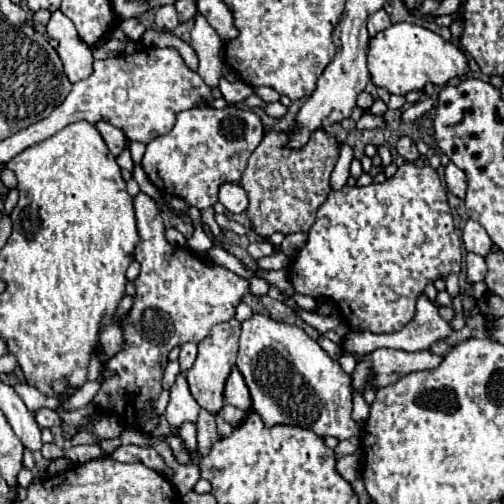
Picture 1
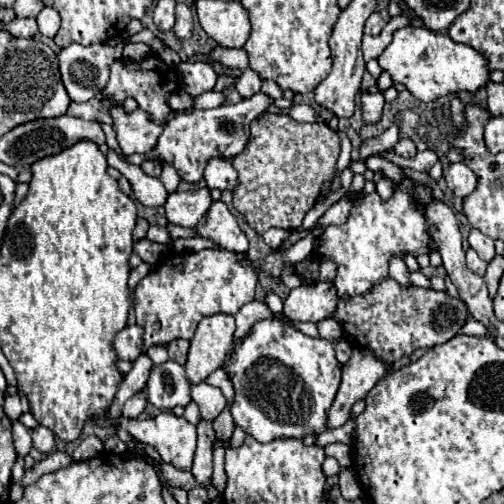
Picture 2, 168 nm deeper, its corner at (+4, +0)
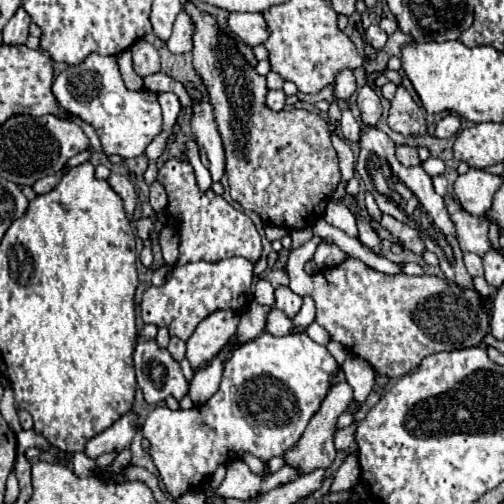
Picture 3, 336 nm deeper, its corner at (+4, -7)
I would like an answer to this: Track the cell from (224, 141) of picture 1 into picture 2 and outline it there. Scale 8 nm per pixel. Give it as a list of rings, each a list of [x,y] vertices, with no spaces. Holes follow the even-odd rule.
[[[256,93],[250,99],[242,99],[236,105],[222,105],[216,109],[194,109],[190,113],[180,113],[174,119],[170,119],[164,127],[164,131],[158,137],[158,143],[150,153],[136,153],[128,155],[126,161],[132,165],[142,165],[144,161],[158,161],[158,163],[170,163],[180,179],[188,183],[200,183],[204,177],[204,165],[212,157],[224,157],[232,161],[236,155],[240,155],[248,141],[250,141],[250,123],[264,113],[264,109],[272,103],[272,99],[264,93]]]

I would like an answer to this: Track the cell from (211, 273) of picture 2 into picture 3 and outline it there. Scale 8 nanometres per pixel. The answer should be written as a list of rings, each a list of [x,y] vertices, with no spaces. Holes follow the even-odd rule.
[[[228,258],[220,262],[190,262],[176,266],[172,278],[156,288],[150,286],[142,298],[142,320],[146,324],[168,326],[170,336],[188,340],[200,320],[216,310],[244,312],[250,302],[252,286],[252,262],[244,258]]]

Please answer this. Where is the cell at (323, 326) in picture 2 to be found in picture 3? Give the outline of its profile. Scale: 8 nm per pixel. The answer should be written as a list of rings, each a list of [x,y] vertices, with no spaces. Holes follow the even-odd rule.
[[[312,322],[312,324],[306,328],[306,334],[308,334],[314,342],[318,342],[318,344],[328,344],[328,342],[330,342],[328,332],[326,332],[318,322]]]

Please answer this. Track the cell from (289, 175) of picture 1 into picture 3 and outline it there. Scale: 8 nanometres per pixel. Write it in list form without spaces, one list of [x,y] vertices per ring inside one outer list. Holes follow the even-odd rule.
[[[186,2],[184,12],[190,16],[194,26],[192,66],[208,90],[208,98],[214,108],[216,124],[224,142],[226,174],[228,174],[232,198],[244,210],[254,210],[266,224],[274,224],[286,230],[302,230],[314,226],[324,216],[326,204],[330,202],[332,192],[340,182],[338,156],[330,140],[328,122],[320,114],[302,108],[272,112],[264,104],[268,94],[266,76],[260,76],[256,68],[244,60],[244,56],[236,46],[236,40],[228,34],[222,34],[218,20],[212,14],[202,12],[196,4]]]

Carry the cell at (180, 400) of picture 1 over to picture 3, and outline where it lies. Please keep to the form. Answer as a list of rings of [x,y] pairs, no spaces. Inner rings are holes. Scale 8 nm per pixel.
[[[154,338],[136,340],[134,350],[134,368],[136,382],[144,392],[146,402],[158,404],[166,396],[180,400],[188,392],[188,382],[180,370],[180,364],[172,360],[166,348],[160,348]]]

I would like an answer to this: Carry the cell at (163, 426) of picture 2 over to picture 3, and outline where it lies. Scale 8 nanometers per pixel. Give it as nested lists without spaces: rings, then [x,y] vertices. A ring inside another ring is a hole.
[[[264,332],[256,340],[242,344],[238,350],[234,350],[224,366],[224,376],[218,392],[204,406],[194,406],[190,410],[170,410],[168,406],[156,406],[146,418],[142,434],[150,440],[148,454],[158,468],[164,490],[172,498],[178,498],[184,492],[200,490],[206,482],[204,478],[210,478],[220,464],[240,460],[244,454],[252,454],[264,464],[272,456],[282,456],[284,450],[298,442],[308,426],[308,420],[320,408],[322,398],[330,390],[330,374],[334,374],[336,368],[338,364],[326,346],[316,344],[304,332],[288,334],[282,338]]]

